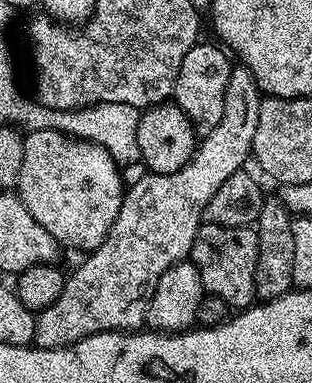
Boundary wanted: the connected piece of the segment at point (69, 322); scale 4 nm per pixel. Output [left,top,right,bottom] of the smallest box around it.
[33,66,263,348]

